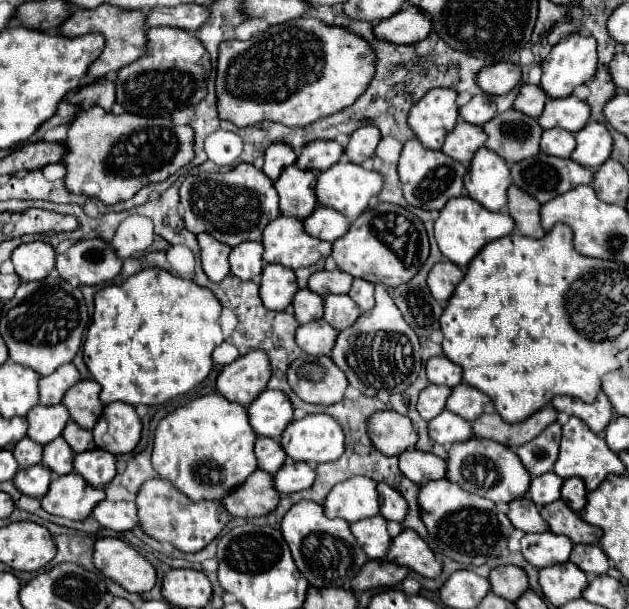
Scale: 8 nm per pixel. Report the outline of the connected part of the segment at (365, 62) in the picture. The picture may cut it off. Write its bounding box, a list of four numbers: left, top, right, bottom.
[217,18,375,128]

